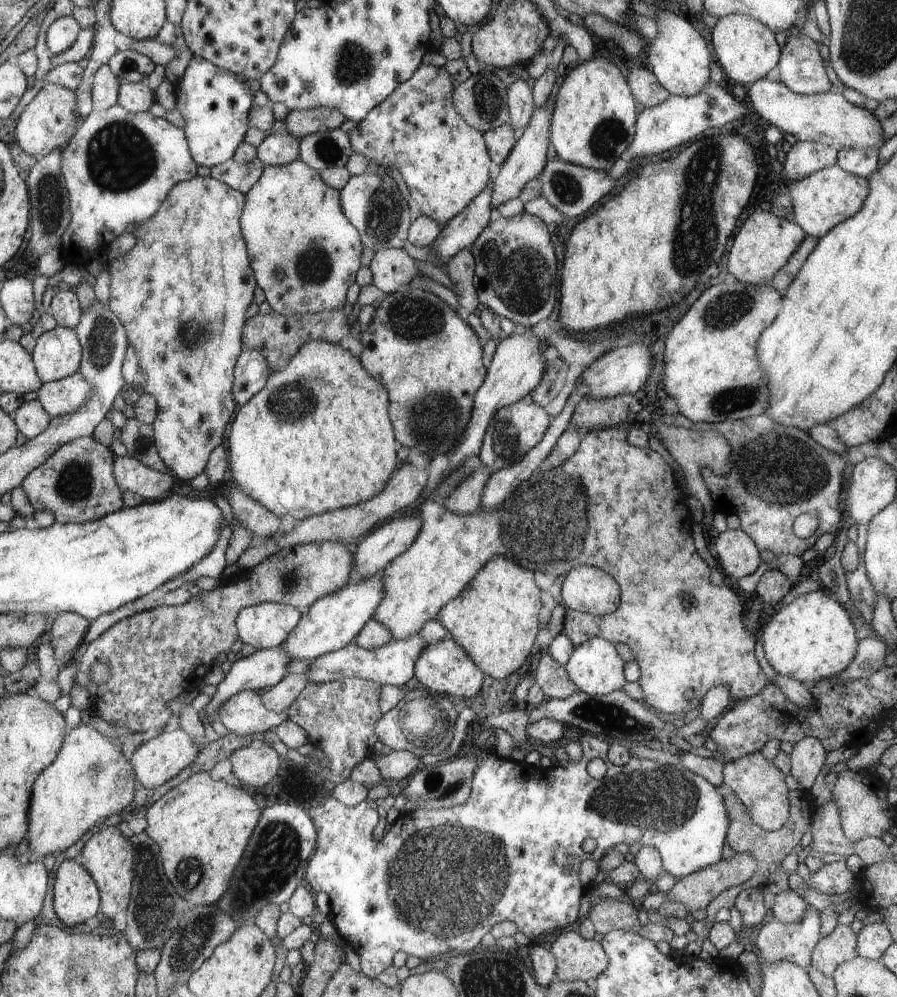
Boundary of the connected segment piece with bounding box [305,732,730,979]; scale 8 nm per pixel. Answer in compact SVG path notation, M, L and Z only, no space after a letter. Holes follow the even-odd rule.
M580 732L580 742L582 746L582 760L580 762L568 762L566 766L559 763L544 769L538 767L528 767L525 762L500 758L494 752L481 754L483 760L474 774L471 783L471 794L466 803L455 805L451 808L444 809L415 809L410 813L402 813L399 818L388 825L388 831L381 841L376 842L373 838L373 831L379 822L379 814L374 808L365 802L360 802L357 806L348 807L341 804L338 800L331 797L322 806L316 806L309 810L311 817L318 828L318 840L315 849L315 855L310 859L307 867L306 886L314 892L325 892L330 897L330 912L327 918L334 923L339 938L344 940L345 945L352 948L360 958L361 972L372 979L377 979L378 975L384 969L392 965L392 958L396 952L405 952L408 956L418 957L422 961L428 961L428 958L436 954L444 954L450 950L458 950L458 954L466 953L466 950L474 950L482 936L486 932L490 933L490 928L495 928L496 924L504 921L516 924L519 932L524 933L526 937L533 940L545 932L552 933L556 928L564 928L568 924L574 924L578 920L578 906L582 894L586 890L578 882L578 864L584 860L591 859L600 861L604 854L619 843L631 845L635 842L644 845L650 845L658 850L661 855L661 862L665 874L672 875L675 879L684 879L689 875L702 871L704 868L712 867L722 859L723 848L727 844L727 831L730 821L727 818L726 801L722 796L722 789L707 782L703 777L696 775L688 770L678 770L678 766L660 766L659 763L646 759L631 758L625 766L614 766L608 759L608 751L611 742L602 736L593 733ZM594 758L600 758L606 765L607 774L601 780L594 780L588 774L587 766ZM586 838L593 838L598 846L590 854L584 853L582 844Z

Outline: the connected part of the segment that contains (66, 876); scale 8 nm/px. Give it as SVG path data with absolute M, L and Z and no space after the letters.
M66 860L54 878L54 911L64 925L80 925L96 917L100 894L92 876L75 860Z

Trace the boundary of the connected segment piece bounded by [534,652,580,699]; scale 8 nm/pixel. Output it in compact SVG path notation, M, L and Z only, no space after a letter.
M548 652L537 658L537 665L535 666L535 683L537 683L542 690L542 693L547 699L566 699L580 691L569 679L566 670L562 665L558 664Z

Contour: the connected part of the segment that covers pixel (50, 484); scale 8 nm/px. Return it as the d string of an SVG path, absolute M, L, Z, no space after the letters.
M92 435L64 444L51 459L40 464L23 481L22 490L30 501L29 509L48 508L55 515L57 523L62 525L96 521L121 510L124 492L114 474L117 458L110 447L96 441Z

